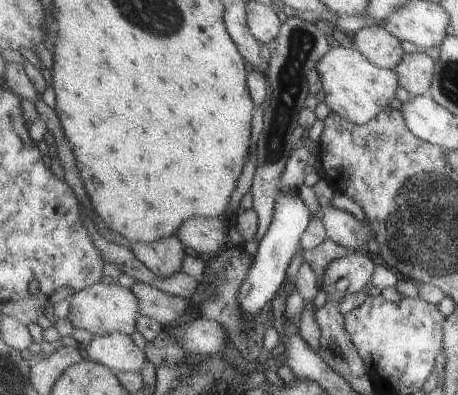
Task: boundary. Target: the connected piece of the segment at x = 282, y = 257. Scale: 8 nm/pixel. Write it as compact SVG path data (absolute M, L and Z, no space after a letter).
M282 191L276 204L274 222L268 234L262 239L260 250L254 258L252 272L248 276L248 280L244 282L242 292L240 292L240 307L248 318L263 312L276 298L276 294L280 292L280 288L284 286L284 281L288 278L286 272L294 260L294 255L303 244L305 232L312 224L313 211L310 210L308 204L304 204L300 192L292 194L292 192Z

